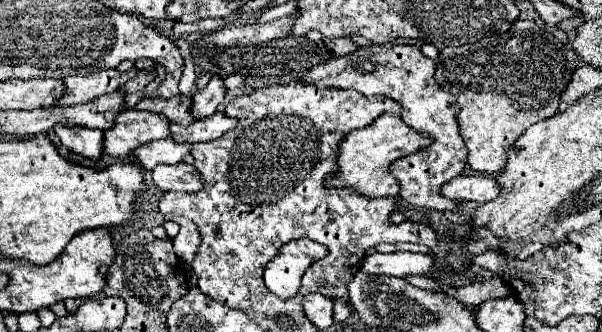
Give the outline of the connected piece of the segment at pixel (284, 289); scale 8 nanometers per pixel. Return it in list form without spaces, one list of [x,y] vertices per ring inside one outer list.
[[[310,238],[288,242],[280,250],[280,254],[268,262],[264,270],[266,288],[284,300],[294,298],[296,292],[300,290],[300,280],[306,268],[316,260],[324,258],[326,254],[328,254],[328,248]]]

